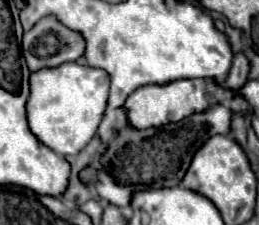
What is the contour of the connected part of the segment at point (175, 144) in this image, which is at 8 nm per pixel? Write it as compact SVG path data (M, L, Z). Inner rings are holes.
M223 103L211 105L207 111L189 115L177 123L167 123L149 129L123 127L109 143L105 143L97 155L95 189L101 199L117 207L129 207L131 195L145 189L181 187L183 175L199 147L215 135L231 135L233 111Z

